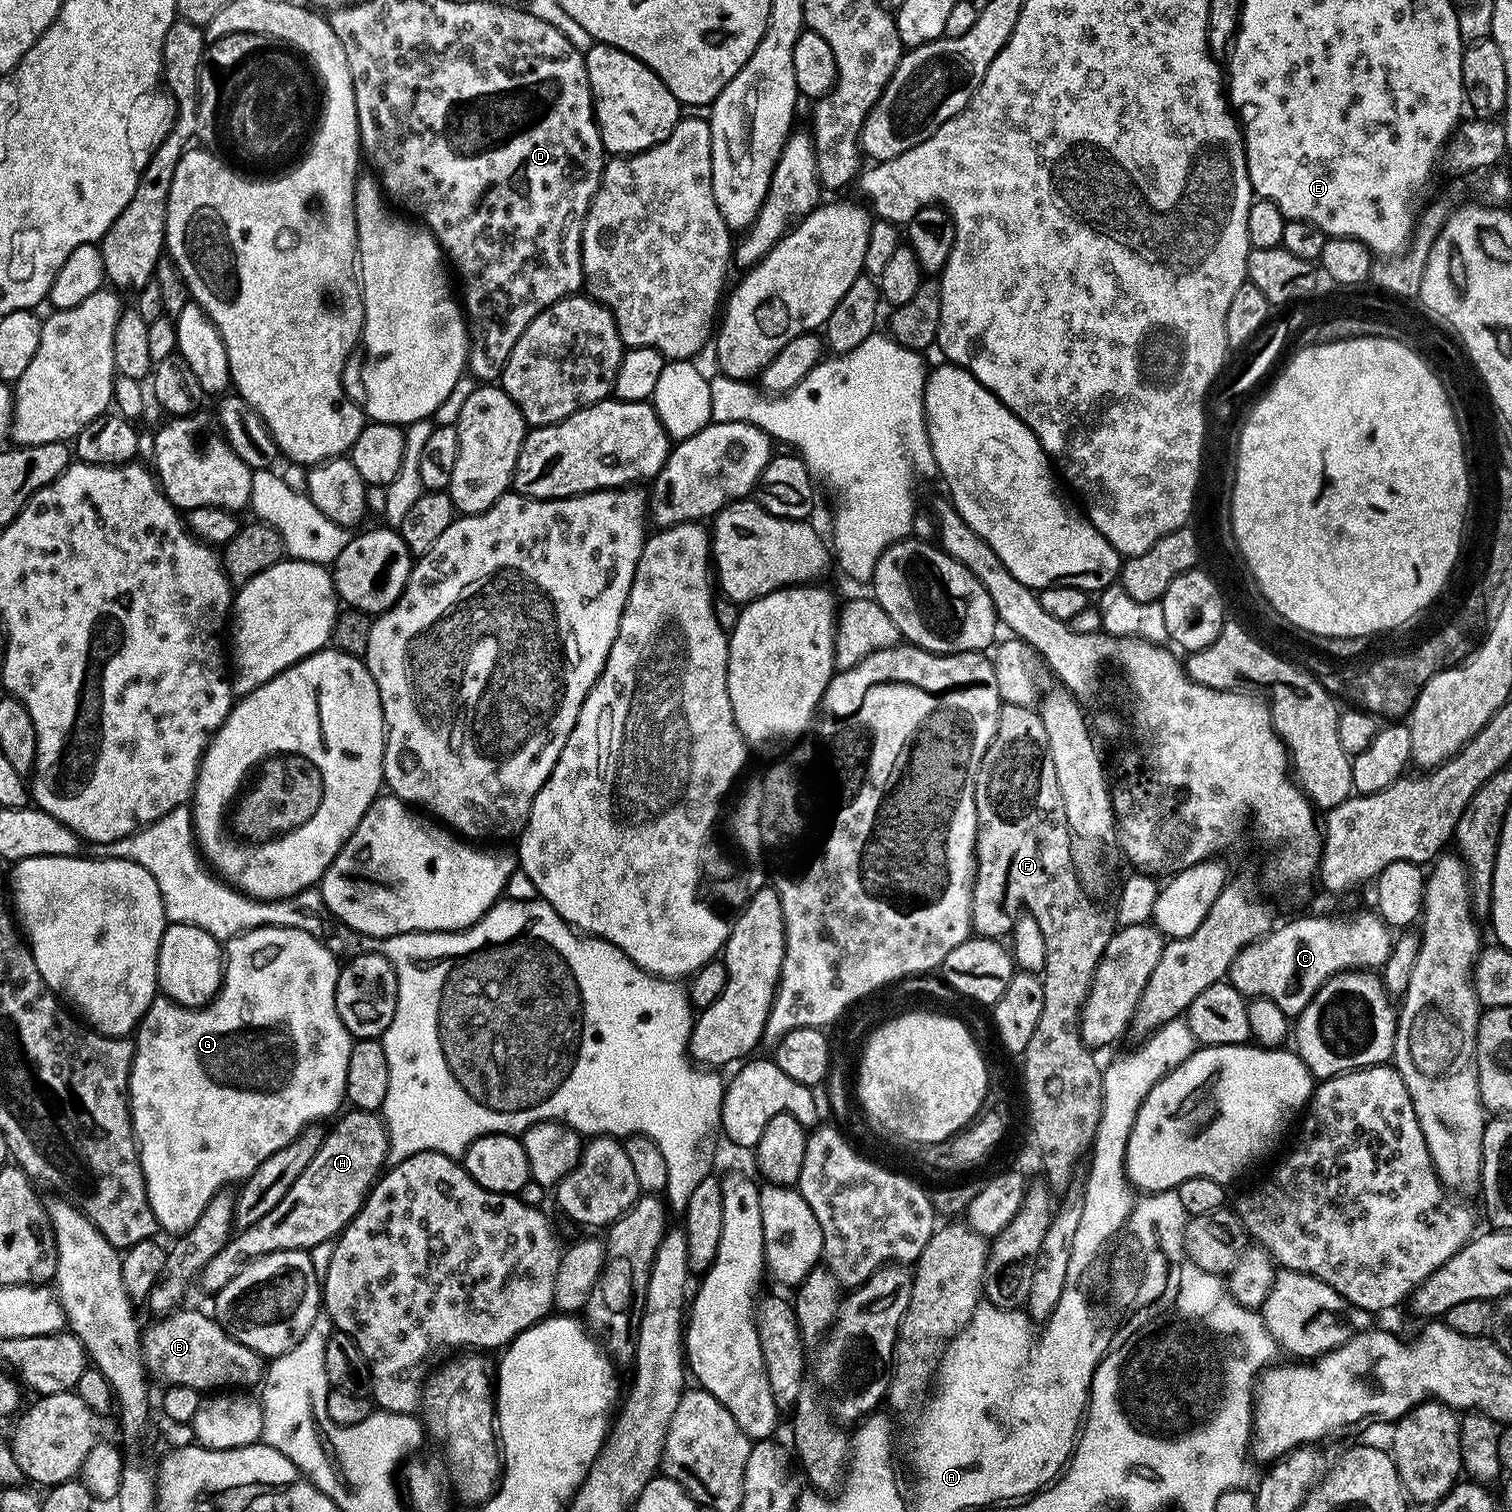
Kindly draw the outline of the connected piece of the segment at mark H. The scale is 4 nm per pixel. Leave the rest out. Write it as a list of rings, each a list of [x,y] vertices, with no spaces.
[[[346,1112],[335,1121],[337,1124],[332,1129],[325,1131],[318,1154],[314,1154],[310,1166],[298,1174],[298,1182],[286,1190],[286,1198],[282,1198],[266,1218],[258,1218],[254,1226],[239,1229],[222,1250],[206,1262],[198,1284],[209,1294],[222,1291],[249,1262],[260,1256],[282,1250],[313,1250],[319,1244],[335,1241],[348,1227],[388,1160],[388,1130],[375,1112]]]

